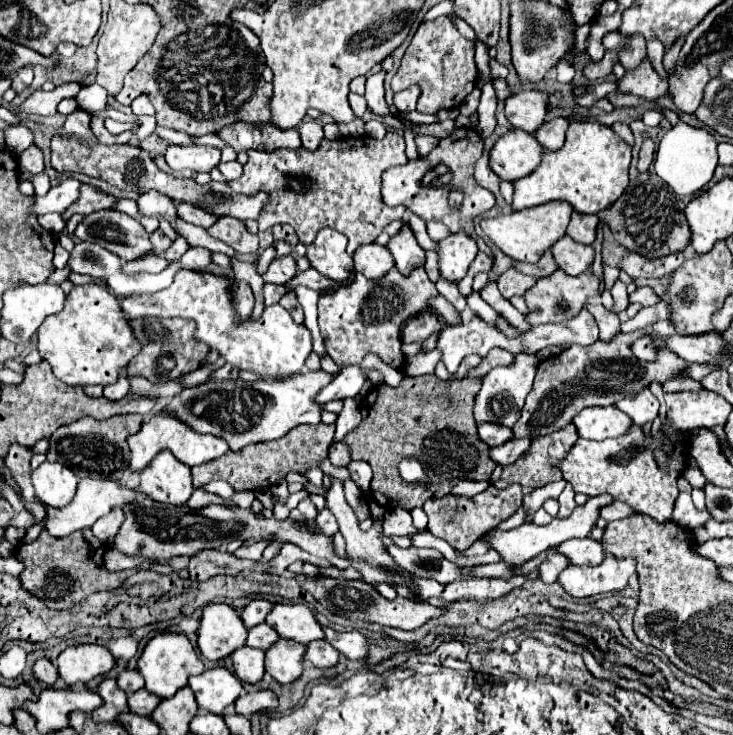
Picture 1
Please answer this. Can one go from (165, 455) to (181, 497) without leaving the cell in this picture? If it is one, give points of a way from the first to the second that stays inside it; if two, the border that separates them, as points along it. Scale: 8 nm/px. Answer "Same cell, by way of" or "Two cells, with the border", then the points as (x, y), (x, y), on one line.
Same cell, by way of (163, 476)

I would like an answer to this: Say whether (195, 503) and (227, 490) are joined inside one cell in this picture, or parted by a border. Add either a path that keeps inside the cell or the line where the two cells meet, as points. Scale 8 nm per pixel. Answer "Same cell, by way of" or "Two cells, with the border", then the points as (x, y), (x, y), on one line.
Two cells, with the border (203, 488), (204, 490), (207, 490), (208, 492), (213, 492), (214, 494), (218, 494), (218, 496), (221, 496), (222, 498), (225, 498), (229, 501)

